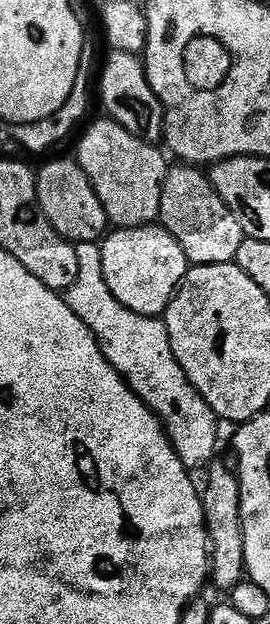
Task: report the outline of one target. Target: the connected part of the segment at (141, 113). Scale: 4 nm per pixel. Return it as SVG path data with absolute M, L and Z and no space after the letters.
M111 52L103 66L103 79L99 82L99 94L103 97L103 106L107 109L106 117L121 124L133 136L143 142L159 144L164 141L164 109L161 100L153 92L147 79L147 67L139 62L134 53Z

